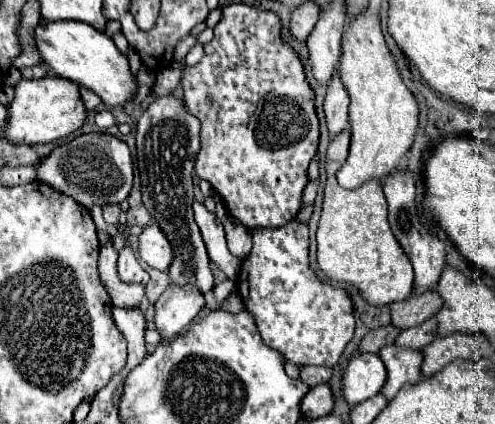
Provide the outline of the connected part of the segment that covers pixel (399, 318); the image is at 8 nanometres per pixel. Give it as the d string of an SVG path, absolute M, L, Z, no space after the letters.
M437 292L413 294L409 300L401 300L391 306L393 326L399 330L419 326L425 320L433 318L441 310L441 306L443 306L443 302Z

